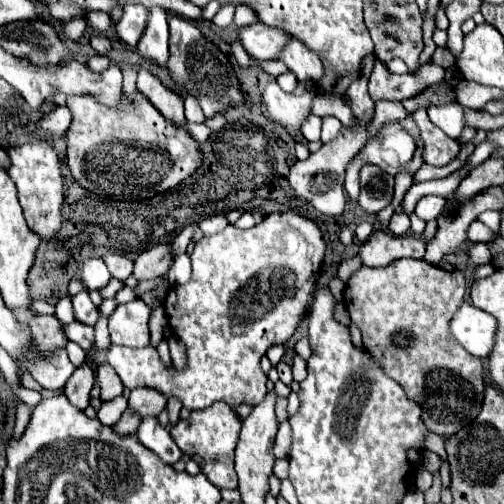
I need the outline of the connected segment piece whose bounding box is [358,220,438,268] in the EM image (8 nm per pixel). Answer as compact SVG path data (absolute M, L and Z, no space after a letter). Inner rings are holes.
M436 220L427 222L424 234L418 236L392 236L384 230L376 230L364 244L360 244L358 254L364 266L388 266L398 258L424 258L427 240L431 240L438 229Z

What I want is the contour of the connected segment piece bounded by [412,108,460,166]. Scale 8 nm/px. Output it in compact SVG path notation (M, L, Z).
M418 108L412 116L414 116L416 126L420 128L420 138L424 142L424 150L422 150L424 162L432 166L448 164L460 150L458 142L448 138L438 126L434 126L424 108Z

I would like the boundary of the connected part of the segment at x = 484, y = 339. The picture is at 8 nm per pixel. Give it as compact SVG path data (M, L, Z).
M462 302L460 310L452 316L450 334L468 350L472 356L486 358L494 346L496 318L488 312Z

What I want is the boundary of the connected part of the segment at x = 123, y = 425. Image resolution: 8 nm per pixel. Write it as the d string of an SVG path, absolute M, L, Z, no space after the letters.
M128 408L128 410L122 414L122 418L112 426L112 430L116 430L116 434L120 434L120 436L130 436L130 434L136 434L140 422L142 422L142 418Z

